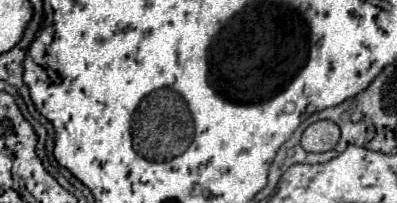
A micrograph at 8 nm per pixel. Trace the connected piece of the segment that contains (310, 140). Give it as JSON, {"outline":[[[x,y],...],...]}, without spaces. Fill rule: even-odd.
{"outline":[[[316,121],[302,133],[302,147],[312,153],[334,149],[340,139],[340,129],[332,121]]]}

